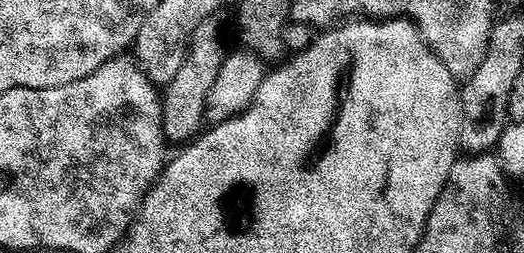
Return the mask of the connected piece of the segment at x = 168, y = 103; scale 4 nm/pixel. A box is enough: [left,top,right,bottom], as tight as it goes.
[160,18,226,145]

